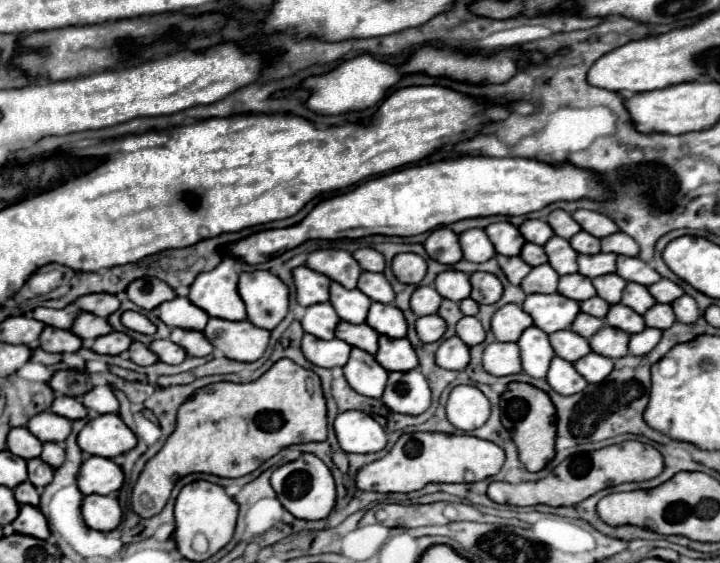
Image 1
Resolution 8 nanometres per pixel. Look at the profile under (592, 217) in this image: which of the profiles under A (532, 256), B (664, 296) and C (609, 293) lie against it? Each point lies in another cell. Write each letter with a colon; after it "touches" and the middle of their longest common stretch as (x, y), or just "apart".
A: apart
B: apart
C: apart

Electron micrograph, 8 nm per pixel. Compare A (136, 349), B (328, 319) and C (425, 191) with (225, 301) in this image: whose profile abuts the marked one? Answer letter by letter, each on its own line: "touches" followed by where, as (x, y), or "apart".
A: apart
B: apart
C: touches (230, 256)

